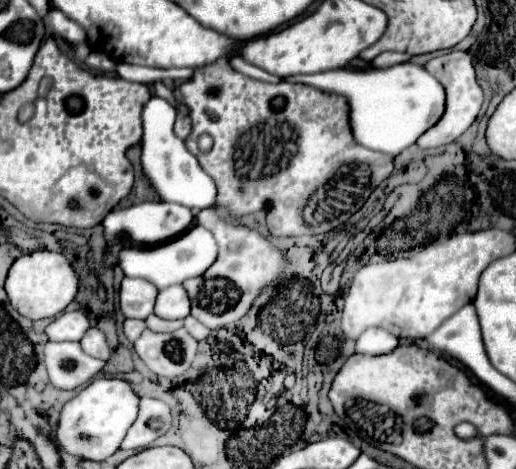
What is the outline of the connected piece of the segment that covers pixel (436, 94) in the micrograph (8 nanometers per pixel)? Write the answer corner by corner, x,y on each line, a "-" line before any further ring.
397,64
385,70
367,72
339,68
311,76
297,76
297,82
347,98
349,124
355,142
389,156
397,156
401,150
415,144
415,140
441,118
445,106
441,84
417,64

